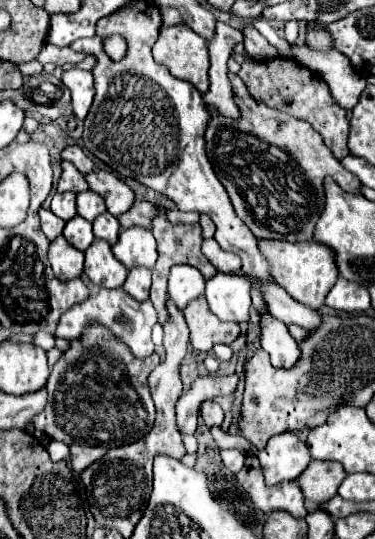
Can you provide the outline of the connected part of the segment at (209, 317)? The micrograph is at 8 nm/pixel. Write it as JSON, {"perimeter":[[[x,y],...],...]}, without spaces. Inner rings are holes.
{"perimeter":[[[199,297],[191,301],[185,311],[185,321],[191,331],[191,345],[197,351],[211,351],[217,343],[233,343],[239,335],[237,323],[225,323],[215,319],[215,315],[209,311],[205,297]]]}

